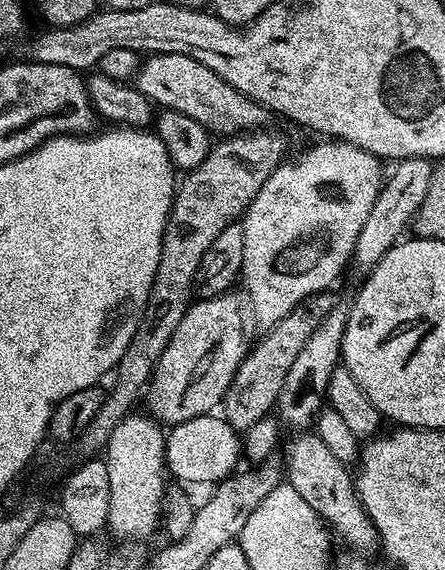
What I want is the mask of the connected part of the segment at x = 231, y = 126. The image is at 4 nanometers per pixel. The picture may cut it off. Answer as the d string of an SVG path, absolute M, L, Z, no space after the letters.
M185 53L148 54L140 62L133 85L152 104L169 111L185 113L219 137L250 133L268 126L269 112L262 103L253 101L248 95L242 95L240 91L233 89L233 85L217 77L217 73L201 65L201 61Z

